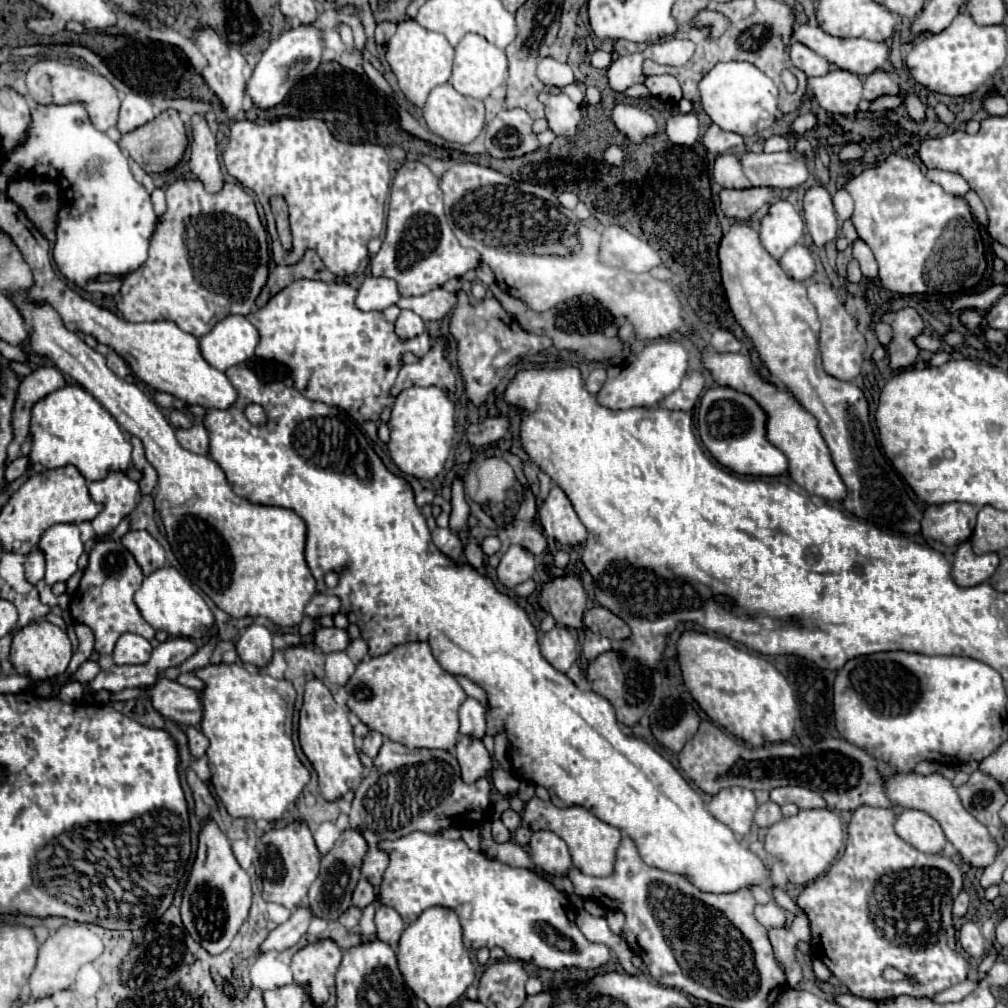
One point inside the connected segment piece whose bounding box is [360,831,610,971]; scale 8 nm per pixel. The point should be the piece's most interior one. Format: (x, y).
(498, 906)

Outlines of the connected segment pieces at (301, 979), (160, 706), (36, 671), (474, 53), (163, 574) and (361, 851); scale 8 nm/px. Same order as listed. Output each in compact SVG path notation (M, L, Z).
M320 939L302 947L292 957L294 983L306 985L316 1005L326 1005L330 989L334 987L334 975L342 961L342 951L332 939Z
M160 677L146 695L152 699L154 709L166 719L174 719L174 723L182 723L186 727L198 727L202 721L202 705L198 691L192 691L168 677Z
M34 621L26 627L22 627L12 637L12 649L10 649L10 661L20 675L28 675L34 679L52 679L66 671L68 663L72 659L72 643L60 627L52 625L50 621Z
M468 33L456 45L456 57L454 57L450 85L456 91L460 91L462 95L474 97L474 99L486 99L492 93L492 89L496 89L498 85L502 85L506 81L506 75L508 75L508 61L506 61L504 51L494 47L492 43L488 43L484 37L476 35L476 33Z
M160 567L158 571L144 577L140 589L134 595L134 601L136 601L142 617L154 629L162 629L172 637L202 639L214 627L214 615L208 609L206 601L202 599L202 595L198 595L192 589L192 585L174 567Z
M346 829L340 833L334 849L322 857L322 867L318 879L312 883L308 893L308 907L314 911L316 917L328 915L330 919L338 919L350 905L352 905L352 891L362 875L362 859L368 851L368 843L356 829Z

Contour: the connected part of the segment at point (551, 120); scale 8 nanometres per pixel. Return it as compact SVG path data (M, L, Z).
M542 91L542 95L538 95L538 99L544 103L550 129L556 135L564 135L566 139L572 137L574 131L576 131L576 125L582 119L580 107L562 91L560 93Z

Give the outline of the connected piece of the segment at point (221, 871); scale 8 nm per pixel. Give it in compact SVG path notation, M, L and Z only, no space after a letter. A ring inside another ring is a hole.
M208 819L198 835L198 851L182 893L182 923L186 931L208 953L218 955L226 951L238 933L240 925L248 917L252 903L252 887L248 873L238 865L228 837L220 831L214 819Z

